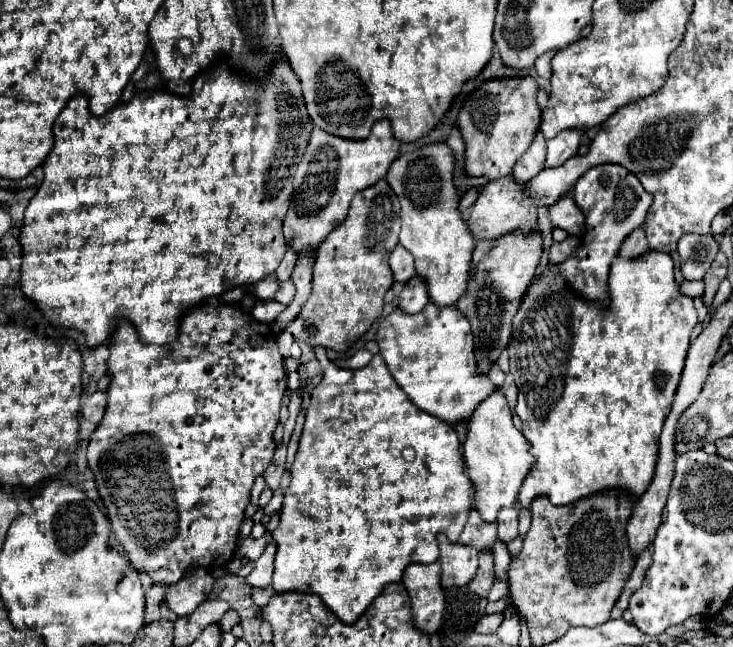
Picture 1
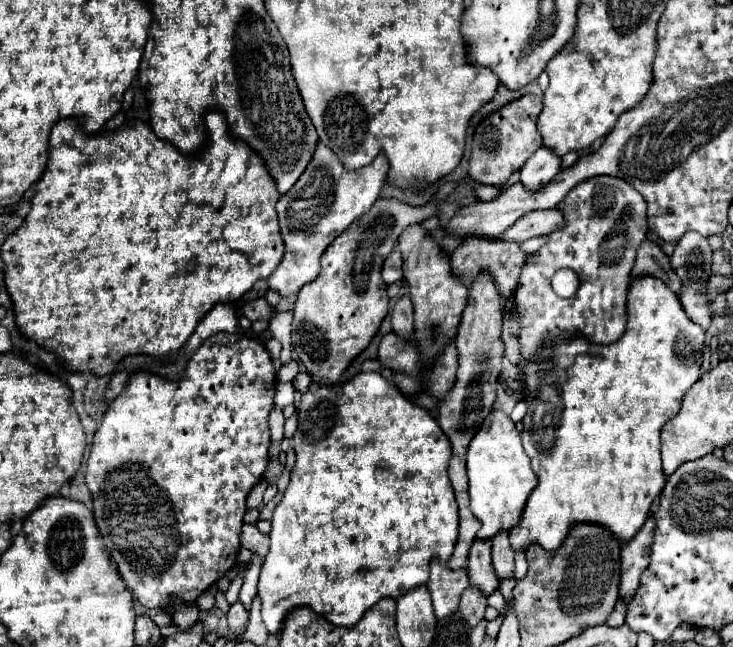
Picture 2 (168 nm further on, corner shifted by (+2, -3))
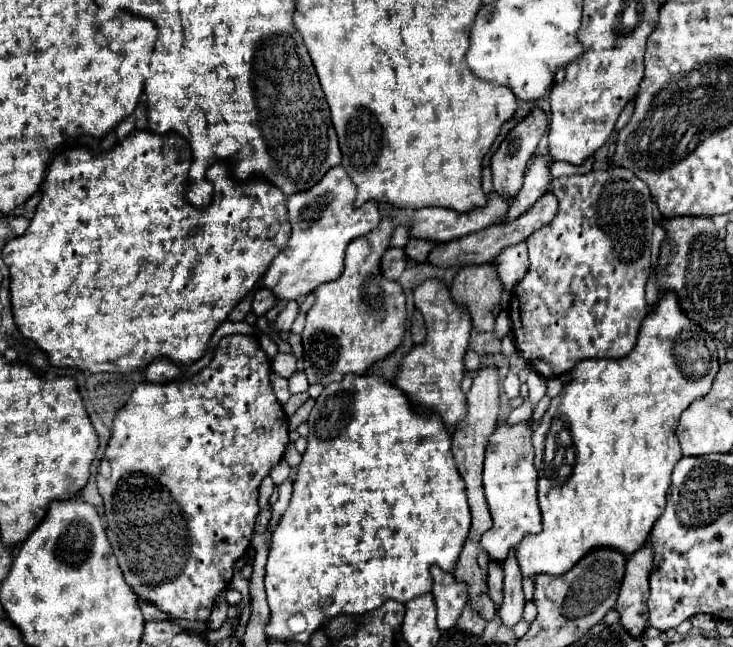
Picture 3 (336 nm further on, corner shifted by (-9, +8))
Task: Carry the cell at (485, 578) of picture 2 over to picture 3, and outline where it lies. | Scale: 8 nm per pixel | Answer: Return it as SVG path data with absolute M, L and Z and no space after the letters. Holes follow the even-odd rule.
M490 560L490 568L488 568L488 594L494 600L494 604L500 606L500 600L502 600L502 564L496 564L496 560Z

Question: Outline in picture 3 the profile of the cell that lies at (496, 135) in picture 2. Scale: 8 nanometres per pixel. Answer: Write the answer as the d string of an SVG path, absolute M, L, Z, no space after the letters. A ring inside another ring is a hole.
M534 108L528 116L524 116L510 132L508 136L502 140L502 144L498 146L498 150L494 152L492 160L490 160L490 168L492 168L492 178L494 178L494 190L500 196L516 196L522 188L522 180L526 174L526 168L530 164L530 158L540 142L540 138L544 136L544 132L548 130L548 116L544 110Z

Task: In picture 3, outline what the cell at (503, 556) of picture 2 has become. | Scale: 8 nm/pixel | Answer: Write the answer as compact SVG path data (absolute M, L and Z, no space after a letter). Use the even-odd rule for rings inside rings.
M516 550L508 552L508 560L504 560L504 600L500 604L500 618L502 624L512 628L522 618L524 608L524 592L522 592L522 576L520 576L520 564L516 560Z

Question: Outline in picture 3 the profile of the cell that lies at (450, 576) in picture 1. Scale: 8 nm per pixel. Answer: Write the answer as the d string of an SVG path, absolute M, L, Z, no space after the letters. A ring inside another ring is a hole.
M432 566L430 574L434 578L432 596L438 608L438 628L448 630L456 624L464 604L468 602L468 584L456 580L450 572L444 572L440 566Z

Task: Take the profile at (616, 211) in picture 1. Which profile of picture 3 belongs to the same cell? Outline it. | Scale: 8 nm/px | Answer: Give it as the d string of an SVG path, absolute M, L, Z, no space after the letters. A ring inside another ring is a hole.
M616 166L616 168L608 168L608 170L592 170L588 174L554 178L550 184L550 190L556 194L556 198L560 202L560 210L550 224L536 230L528 238L530 268L528 268L526 276L514 286L512 298L510 298L510 318L512 318L512 332L514 332L516 348L526 358L526 362L530 362L534 366L534 370L544 378L562 376L578 360L584 360L584 358L616 358L616 356L624 356L632 350L632 346L636 344L638 328L648 312L646 298L644 298L644 286L646 286L646 278L650 274L650 264L652 264L650 262L650 248L652 248L652 228L654 228L654 202L648 192L648 186L642 180L638 180L634 176L634 172L628 168Z

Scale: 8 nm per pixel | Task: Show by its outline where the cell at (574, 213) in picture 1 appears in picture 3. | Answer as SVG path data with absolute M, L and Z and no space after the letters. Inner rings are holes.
M546 192L524 216L516 218L514 222L506 222L506 224L494 224L490 228L484 228L480 232L468 234L460 240L452 240L448 244L440 244L433 248L428 254L428 262L432 264L440 264L440 266L464 266L464 264L484 264L484 262L492 262L504 248L514 246L518 242L524 242L532 232L536 232L538 228L542 228L544 224L548 224L548 220L552 220L558 212L558 204L556 204L556 196L552 196L552 192Z

